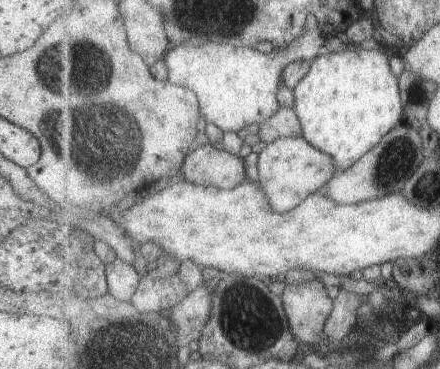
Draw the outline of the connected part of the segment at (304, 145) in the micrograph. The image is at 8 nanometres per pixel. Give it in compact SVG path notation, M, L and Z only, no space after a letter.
M305 136L283 137L268 144L259 155L259 178L273 209L279 213L289 213L314 193L327 188L340 173L333 159L333 155L315 147Z

